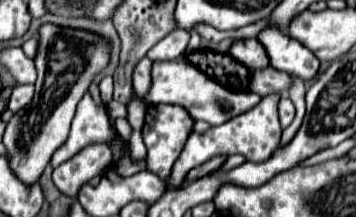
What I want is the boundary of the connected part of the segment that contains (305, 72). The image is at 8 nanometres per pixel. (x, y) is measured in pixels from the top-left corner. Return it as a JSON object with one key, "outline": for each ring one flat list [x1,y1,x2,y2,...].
{"outline":[[264,28,258,40,264,44,270,64,276,70,302,78,306,82,318,74,318,58,310,50,306,50,306,46,298,46,298,42,292,40,288,34,282,34,276,28]]}

